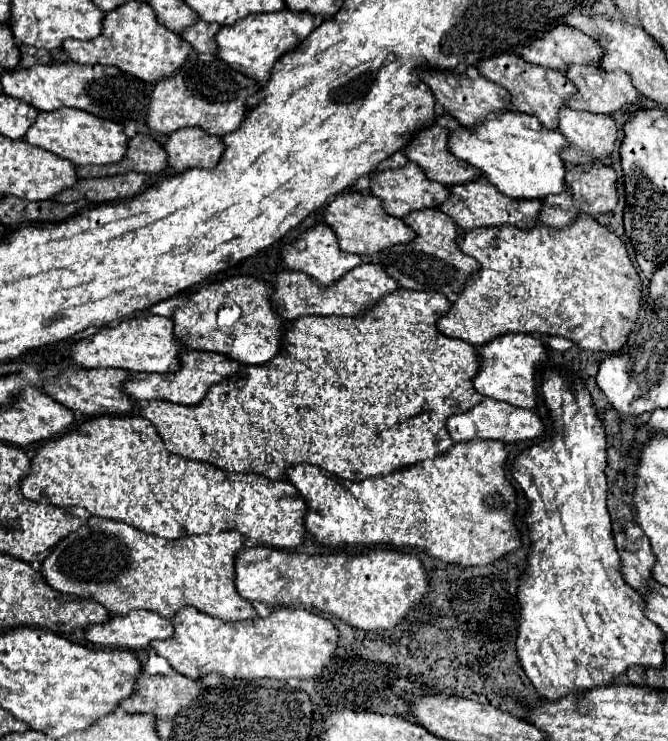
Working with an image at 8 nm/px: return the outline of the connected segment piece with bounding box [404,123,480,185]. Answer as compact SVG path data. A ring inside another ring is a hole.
M438 123L416 131L408 141L404 155L408 161L420 165L428 179L442 185L468 183L480 177L478 169L456 159L448 151L448 129Z

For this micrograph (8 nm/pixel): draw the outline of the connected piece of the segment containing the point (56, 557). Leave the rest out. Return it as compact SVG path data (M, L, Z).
M90 517L86 525L82 525L76 533L70 533L54 547L54 551L42 561L40 575L44 581L66 595L76 595L84 599L94 599L108 613L126 615L132 609L154 611L160 617L170 619L176 609L194 605L202 613L210 617L218 617L222 621L244 621L252 619L256 611L248 601L244 601L234 587L234 553L242 547L242 535L238 531L220 531L212 535L192 535L180 539L160 539L148 533L142 533L136 527L128 527L120 521Z

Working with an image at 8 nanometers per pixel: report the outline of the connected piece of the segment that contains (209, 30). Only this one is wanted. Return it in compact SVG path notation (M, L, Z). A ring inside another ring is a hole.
M196 21L196 23L190 25L188 29L180 31L180 37L184 37L184 41L188 41L196 53L208 53L208 55L214 55L214 53L216 53L214 35L216 35L218 29L220 29L218 23Z

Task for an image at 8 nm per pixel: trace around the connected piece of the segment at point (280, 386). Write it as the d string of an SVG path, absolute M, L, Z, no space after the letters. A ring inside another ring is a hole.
M396 289L382 297L376 305L364 311L364 315L356 317L320 317L320 315L304 315L296 321L286 321L284 325L284 335L282 335L282 349L280 353L264 363L264 365L242 365L238 373L226 377L224 381L216 383L210 387L206 397L194 405L178 405L170 401L158 401L152 399L148 405L140 411L142 417L146 417L154 429L158 429L158 435L162 437L166 449L170 453L182 455L186 459L196 459L196 461L208 461L220 469L228 471L254 471L258 475L264 475L268 479L282 479L284 471L296 463L310 463L316 465L340 479L348 481L364 481L366 477L376 477L376 475L388 475L392 471L404 469L408 465L420 463L424 459L438 457L446 453L448 447L452 447L452 439L446 431L446 419L456 413L464 413L476 403L480 403L484 397L474 391L472 387L472 377L476 375L478 369L478 357L476 349L462 339L448 339L436 329L436 321L450 309L450 301L442 293L426 293L426 291L408 291L408 289Z

